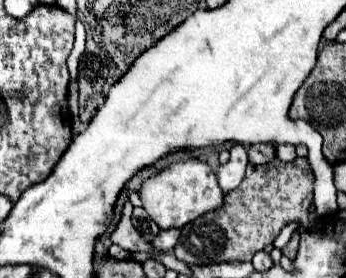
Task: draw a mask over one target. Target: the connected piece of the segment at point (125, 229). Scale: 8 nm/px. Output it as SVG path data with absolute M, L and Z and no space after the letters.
M127 201L125 207L123 207L123 213L121 213L121 219L115 227L115 231L111 233L111 243L119 245L121 249L129 251L129 253L137 253L137 251L151 251L153 247L149 243L145 243L141 239L141 235L135 231L135 227L131 225L131 211L133 211L133 205Z

